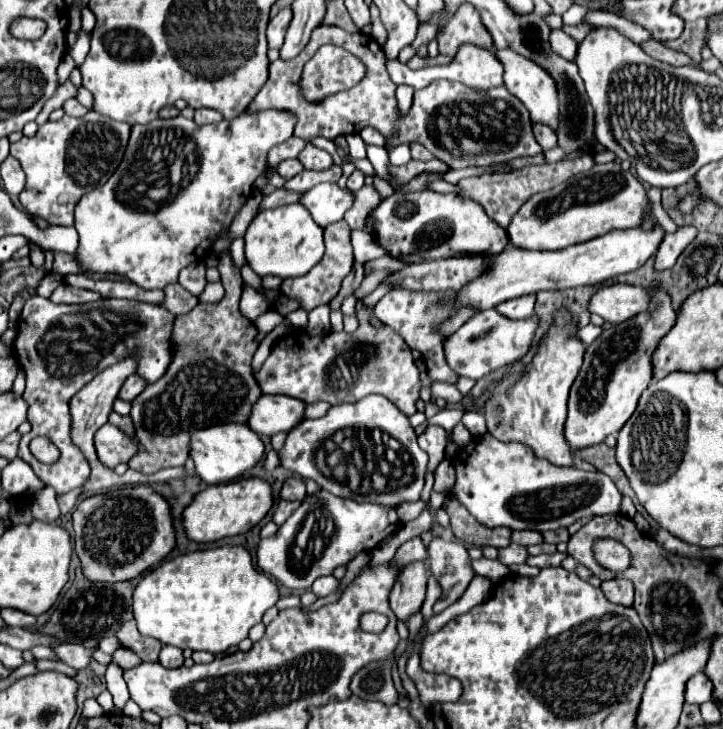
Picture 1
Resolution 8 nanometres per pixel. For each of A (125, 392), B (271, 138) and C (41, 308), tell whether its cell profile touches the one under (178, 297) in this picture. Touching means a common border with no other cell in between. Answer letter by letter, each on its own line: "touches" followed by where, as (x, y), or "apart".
A: apart
B: touches (170, 283)
C: touches (168, 310)

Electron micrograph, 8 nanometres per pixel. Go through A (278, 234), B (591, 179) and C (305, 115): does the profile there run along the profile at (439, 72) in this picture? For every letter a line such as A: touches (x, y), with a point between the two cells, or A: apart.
A: apart
B: apart
C: touches (453, 81)

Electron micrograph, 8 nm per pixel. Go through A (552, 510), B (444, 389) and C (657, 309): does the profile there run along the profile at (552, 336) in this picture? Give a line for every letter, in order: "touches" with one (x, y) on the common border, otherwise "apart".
A: touches (530, 448)
B: apart
C: touches (567, 402)

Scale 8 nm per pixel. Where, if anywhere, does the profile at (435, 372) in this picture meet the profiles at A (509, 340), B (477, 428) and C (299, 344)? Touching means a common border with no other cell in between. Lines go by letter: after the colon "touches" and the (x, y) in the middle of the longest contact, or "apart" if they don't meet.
A: touches (445, 359)
B: apart
C: touches (399, 335)

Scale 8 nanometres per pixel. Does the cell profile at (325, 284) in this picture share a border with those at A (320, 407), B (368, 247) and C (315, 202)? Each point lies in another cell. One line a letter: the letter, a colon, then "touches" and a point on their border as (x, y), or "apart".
A: apart
B: touches (351, 245)
C: touches (333, 222)

